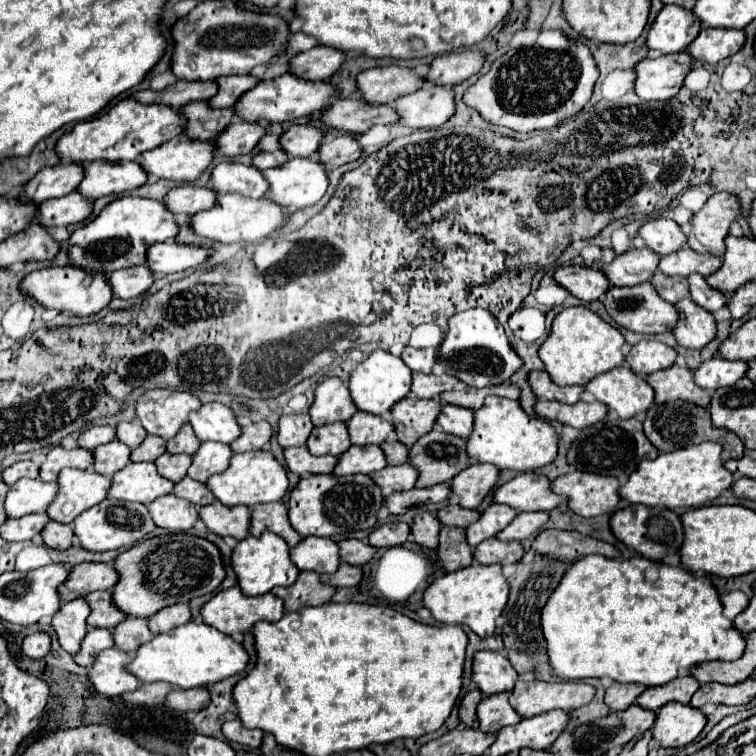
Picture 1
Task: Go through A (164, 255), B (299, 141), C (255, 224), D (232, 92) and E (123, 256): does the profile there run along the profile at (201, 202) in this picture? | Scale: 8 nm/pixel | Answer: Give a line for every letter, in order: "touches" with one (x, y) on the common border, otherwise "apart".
A: apart
B: apart
C: touches (205, 209)
D: apart
E: touches (168, 208)

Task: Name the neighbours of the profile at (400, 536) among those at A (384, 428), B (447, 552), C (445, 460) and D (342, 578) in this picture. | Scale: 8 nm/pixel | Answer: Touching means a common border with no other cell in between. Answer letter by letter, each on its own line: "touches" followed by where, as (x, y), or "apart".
A: apart
B: apart
C: apart
D: apart

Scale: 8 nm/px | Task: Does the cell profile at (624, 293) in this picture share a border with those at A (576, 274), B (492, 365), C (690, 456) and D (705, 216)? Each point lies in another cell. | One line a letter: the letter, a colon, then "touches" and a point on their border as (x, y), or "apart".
A: touches (605, 293)
B: apart
C: apart
D: apart

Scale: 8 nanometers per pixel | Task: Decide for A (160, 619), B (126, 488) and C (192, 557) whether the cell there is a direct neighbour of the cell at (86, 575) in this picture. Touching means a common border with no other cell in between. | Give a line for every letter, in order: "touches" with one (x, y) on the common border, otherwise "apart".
A: apart
B: apart
C: touches (118, 578)

